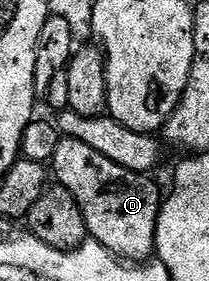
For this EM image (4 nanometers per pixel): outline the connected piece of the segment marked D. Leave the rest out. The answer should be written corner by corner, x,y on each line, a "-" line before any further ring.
67,138
58,142
58,150
50,164
55,179
56,176
60,179
57,180
59,187
70,190
74,202
78,202
88,235
95,243
125,262
144,262
155,253
162,192
160,196
147,175
126,170
126,166
118,166
118,162
110,162
106,154
98,154
98,150
86,146
86,142

